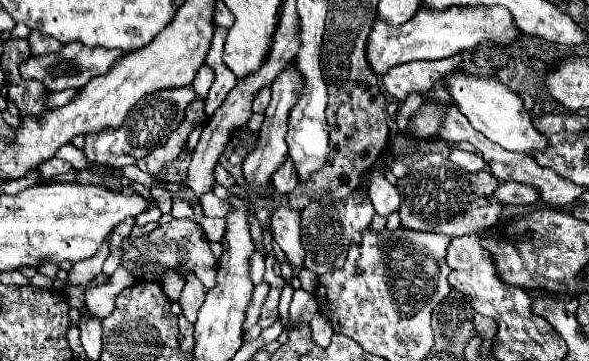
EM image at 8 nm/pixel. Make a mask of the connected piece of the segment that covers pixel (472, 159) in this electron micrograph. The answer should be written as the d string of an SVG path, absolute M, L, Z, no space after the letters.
M452 150L450 152L450 160L454 164L458 164L460 168L464 168L464 170L484 170L486 168L484 160L478 154L464 152L464 150Z

